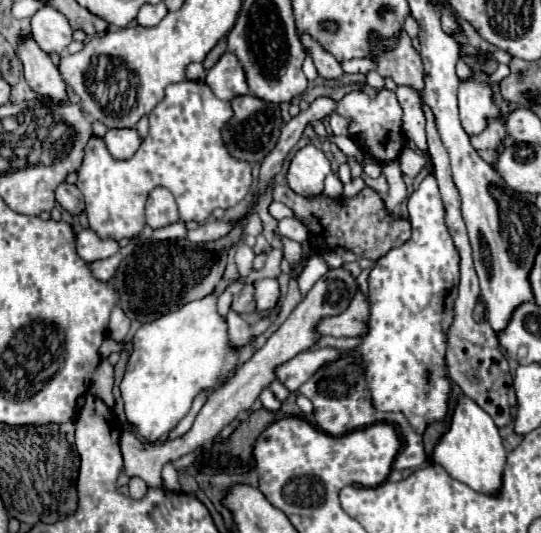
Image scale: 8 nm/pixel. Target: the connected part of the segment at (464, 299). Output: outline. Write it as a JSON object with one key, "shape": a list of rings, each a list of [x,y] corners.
{"shape":[[[422,102],[422,110],[426,116],[426,138],[428,138],[428,154],[434,162],[434,170],[436,170],[436,180],[438,180],[438,188],[440,188],[440,198],[446,210],[446,226],[450,230],[450,236],[454,240],[454,246],[460,254],[460,284],[458,284],[458,298],[454,302],[454,322],[448,330],[448,348],[446,348],[446,364],[448,364],[448,372],[450,378],[462,388],[464,396],[472,398],[484,412],[488,412],[492,416],[492,420],[496,422],[498,428],[504,428],[508,424],[512,424],[512,410],[516,408],[518,400],[514,394],[514,386],[512,386],[512,376],[508,370],[508,360],[504,358],[504,354],[498,348],[498,340],[494,330],[490,328],[490,324],[486,322],[476,322],[472,318],[472,310],[474,304],[480,296],[480,288],[478,288],[478,276],[474,270],[474,262],[472,262],[472,246],[468,240],[468,232],[466,232],[466,224],[462,220],[460,214],[460,194],[458,188],[452,180],[452,170],[450,170],[450,156],[448,150],[442,144],[442,138],[438,134],[438,126],[436,126],[436,118],[430,110],[430,106],[426,102]]]}

